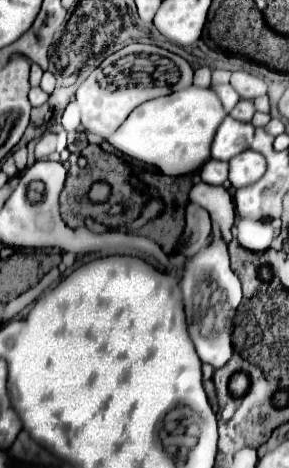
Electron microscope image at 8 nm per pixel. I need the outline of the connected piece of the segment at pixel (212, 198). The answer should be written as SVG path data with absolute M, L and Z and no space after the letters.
M197 183L189 191L189 199L199 207L207 209L211 215L211 223L219 227L221 237L225 241L231 241L231 227L235 223L235 205L227 189L207 183Z

